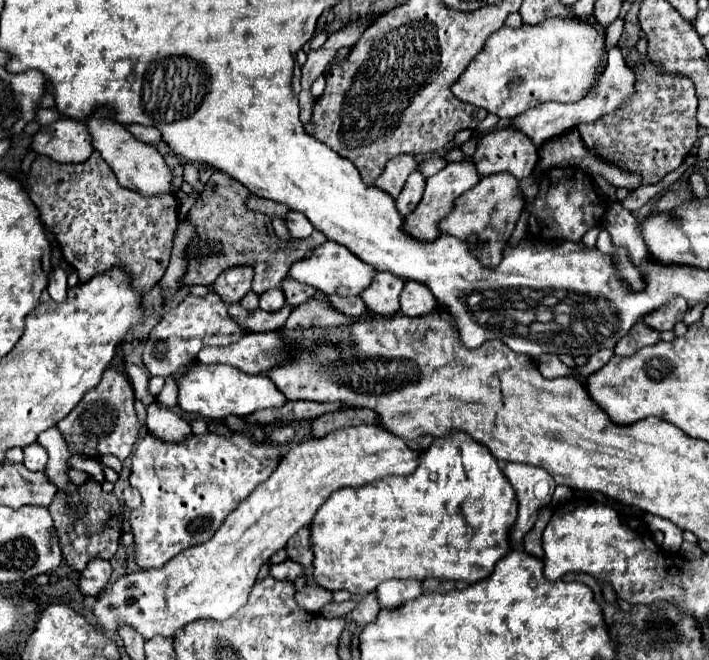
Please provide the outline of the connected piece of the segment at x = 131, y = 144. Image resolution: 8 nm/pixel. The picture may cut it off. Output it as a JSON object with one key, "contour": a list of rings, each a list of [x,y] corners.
{"contour":[[[106,111],[92,115],[86,125],[90,127],[92,133],[92,143],[94,149],[100,151],[100,155],[104,157],[104,161],[112,167],[118,183],[126,189],[132,189],[144,197],[158,197],[164,193],[176,193],[178,189],[172,185],[172,169],[164,163],[164,157],[148,143],[136,141],[126,129],[124,125],[106,119]]]}

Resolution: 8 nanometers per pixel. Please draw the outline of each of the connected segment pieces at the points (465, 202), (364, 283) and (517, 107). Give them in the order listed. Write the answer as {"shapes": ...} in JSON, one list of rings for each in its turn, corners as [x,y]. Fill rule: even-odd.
{"shapes":[[[[496,173],[492,177],[482,177],[478,185],[474,185],[464,195],[460,195],[454,201],[452,211],[444,217],[444,221],[438,223],[438,227],[440,227],[440,233],[448,233],[452,237],[460,237],[460,239],[476,237],[482,249],[478,249],[478,253],[474,255],[482,265],[486,265],[488,269],[494,269],[502,261],[504,245],[518,223],[522,207],[524,207],[524,195],[518,187],[518,179],[512,177],[510,173],[500,173],[500,175]]],[[[326,241],[320,247],[314,249],[312,257],[296,261],[292,265],[292,269],[288,271],[288,277],[312,285],[318,291],[326,293],[326,295],[340,295],[340,297],[348,297],[348,295],[360,295],[364,289],[368,289],[376,277],[376,267],[368,265],[364,261],[360,261],[356,255],[352,255],[344,245],[340,243],[332,243]]],[[[552,17],[544,23],[522,25],[518,29],[504,25],[488,37],[484,49],[452,85],[454,97],[502,119],[514,119],[546,101],[580,101],[600,77],[600,59],[606,41],[602,33],[586,23],[586,19]]]]}

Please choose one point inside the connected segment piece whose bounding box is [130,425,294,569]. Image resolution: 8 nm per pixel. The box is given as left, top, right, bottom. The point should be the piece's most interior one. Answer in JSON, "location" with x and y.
{"location":[188,488]}

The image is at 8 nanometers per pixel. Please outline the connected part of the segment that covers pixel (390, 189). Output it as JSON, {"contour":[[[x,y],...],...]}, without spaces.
{"contour":[[[400,155],[400,157],[394,157],[392,161],[386,163],[386,169],[384,173],[376,179],[376,187],[386,191],[390,197],[398,197],[404,183],[406,183],[406,177],[418,169],[418,161],[412,157],[412,155]]]}

